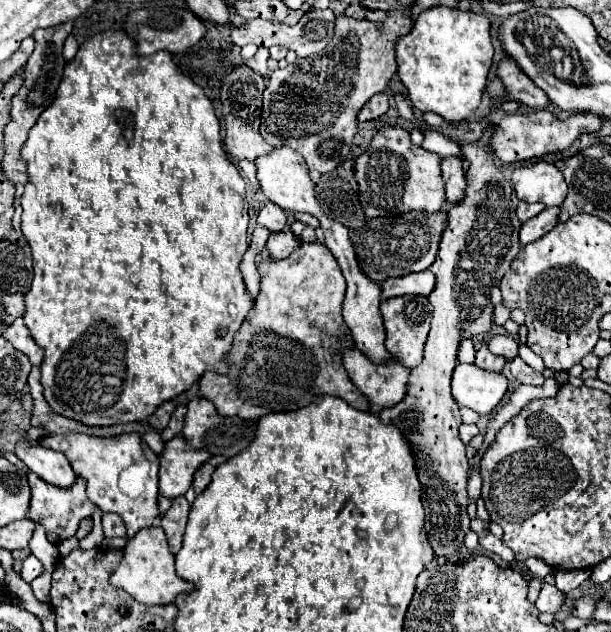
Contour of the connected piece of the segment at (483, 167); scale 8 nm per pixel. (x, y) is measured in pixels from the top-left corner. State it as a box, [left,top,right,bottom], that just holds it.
[379,123,521,557]

